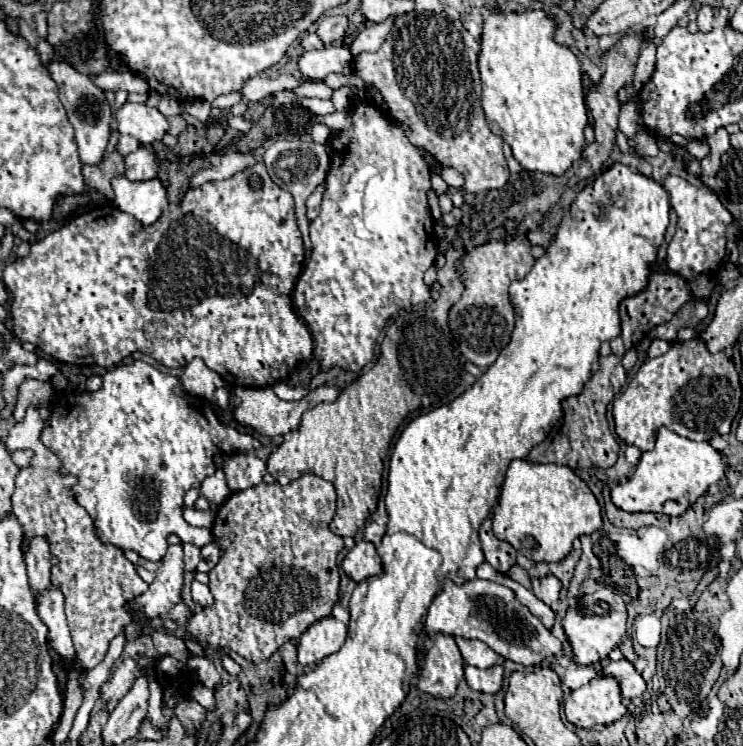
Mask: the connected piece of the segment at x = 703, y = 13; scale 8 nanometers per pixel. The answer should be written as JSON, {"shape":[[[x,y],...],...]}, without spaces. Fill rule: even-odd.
{"shape":[[[702,6],[698,10],[698,30],[700,32],[710,32],[714,28],[714,10],[710,6]]]}

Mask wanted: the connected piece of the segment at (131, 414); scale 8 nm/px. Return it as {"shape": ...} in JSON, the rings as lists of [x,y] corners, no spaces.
{"shape":[[[136,360],[134,364],[122,364],[108,370],[104,374],[104,386],[98,392],[84,392],[82,396],[64,394],[56,398],[52,404],[52,420],[42,430],[42,442],[62,460],[62,472],[80,478],[72,488],[72,496],[92,516],[98,536],[122,550],[130,548],[152,562],[164,558],[168,534],[176,534],[182,542],[192,542],[198,548],[212,542],[212,532],[208,528],[194,528],[182,518],[184,494],[188,488],[200,486],[214,470],[222,468],[224,456],[230,450],[248,452],[260,446],[252,434],[224,426],[208,400],[200,398],[198,412],[198,402],[192,398],[194,396],[182,390],[176,376]]]}

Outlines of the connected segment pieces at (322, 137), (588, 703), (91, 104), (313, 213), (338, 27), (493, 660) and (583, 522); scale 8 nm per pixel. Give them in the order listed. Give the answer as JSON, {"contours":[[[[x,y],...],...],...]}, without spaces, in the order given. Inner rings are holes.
{"contours":[[[[314,124],[314,126],[312,126],[312,130],[310,130],[310,136],[312,136],[312,140],[314,140],[314,142],[328,144],[328,142],[330,142],[330,136],[332,136],[334,132],[336,132],[336,130],[326,128],[324,124]]],[[[594,678],[580,686],[564,702],[564,714],[576,728],[594,728],[596,724],[612,724],[626,714],[620,700],[616,678]]],[[[52,62],[48,66],[48,72],[50,72],[52,80],[58,84],[60,102],[64,104],[68,120],[74,126],[80,162],[86,166],[100,164],[104,158],[108,138],[110,138],[110,120],[112,120],[112,110],[104,98],[104,92],[100,88],[96,88],[88,76],[76,72],[72,66],[68,66],[64,62]]],[[[318,186],[318,188],[314,190],[314,194],[312,194],[312,196],[308,198],[308,202],[306,202],[306,206],[308,206],[308,212],[306,212],[308,222],[316,220],[318,212],[320,212],[320,198],[322,198],[322,192],[324,192],[324,186]]],[[[346,16],[324,18],[322,24],[320,24],[320,28],[318,28],[318,36],[328,46],[328,44],[332,44],[336,40],[342,40],[346,28],[348,28],[348,18]]],[[[456,638],[456,644],[460,648],[460,654],[466,664],[476,666],[476,668],[490,668],[500,662],[500,656],[488,648],[484,642],[478,640],[466,640],[466,638]]],[[[524,458],[510,462],[492,516],[492,528],[500,540],[508,540],[534,562],[560,562],[572,550],[574,538],[592,534],[600,526],[602,516],[594,494],[568,466],[534,464]]]]}

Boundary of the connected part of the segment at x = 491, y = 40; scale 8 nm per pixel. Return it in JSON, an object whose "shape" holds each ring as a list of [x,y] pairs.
{"shape":[[[482,6],[482,36],[480,36],[480,54],[478,70],[482,80],[482,108],[490,130],[510,144],[514,158],[522,164],[524,170],[546,172],[546,174],[564,174],[572,162],[580,158],[584,148],[584,126],[588,124],[582,72],[580,62],[568,46],[562,46],[554,40],[560,22],[546,10],[526,10],[526,12],[504,12],[492,6]]]}

